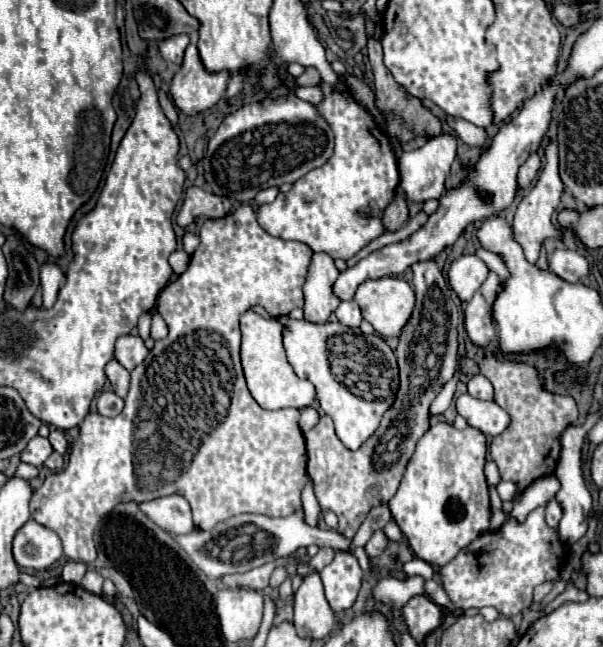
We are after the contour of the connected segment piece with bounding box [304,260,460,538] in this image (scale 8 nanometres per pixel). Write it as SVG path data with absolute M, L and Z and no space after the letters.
M424 260L416 262L412 266L414 278L414 292L416 292L416 306L414 312L408 320L408 324L402 328L398 336L398 346L396 346L396 356L398 356L398 368L400 368L400 388L396 392L396 400L392 408L382 416L380 428L358 448L358 450L348 450L336 436L334 424L330 416L322 416L320 422L304 434L306 438L306 448L308 448L308 474L314 484L314 494L320 502L322 510L332 510L338 516L338 532L352 538L360 524L364 522L366 514L370 508L388 504L390 498L396 494L400 480L404 476L404 468L408 466L408 460L412 458L412 452L418 444L418 440L424 436L430 424L430 406L434 398L440 394L442 386L454 376L456 368L456 352L458 352L458 320L460 312L452 300L452 290L448 286L448 280L436 260Z

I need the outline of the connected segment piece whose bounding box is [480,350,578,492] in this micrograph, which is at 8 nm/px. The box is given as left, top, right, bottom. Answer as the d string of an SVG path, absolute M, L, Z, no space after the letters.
M486 350L480 360L480 374L494 386L494 402L510 414L510 426L490 442L490 456L498 466L500 480L510 480L524 492L534 480L554 474L560 458L560 436L578 418L578 406L568 394L550 394L544 390L540 372L522 360L498 358Z

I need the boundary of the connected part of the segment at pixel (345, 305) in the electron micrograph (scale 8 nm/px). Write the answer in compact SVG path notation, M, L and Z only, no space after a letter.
M354 300L342 302L342 304L336 308L334 314L336 314L336 318L338 318L342 324L346 324L346 326L350 326L350 328L358 328L360 322L362 322L362 312L360 312L360 308L358 308L358 304L356 304Z

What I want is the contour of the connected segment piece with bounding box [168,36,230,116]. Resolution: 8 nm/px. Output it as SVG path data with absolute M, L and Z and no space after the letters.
M190 36L184 62L180 70L174 74L168 88L178 110L188 116L196 116L212 108L224 96L226 84L230 80L228 72L216 72L216 74L206 72L206 68L198 58L196 40L198 36Z

